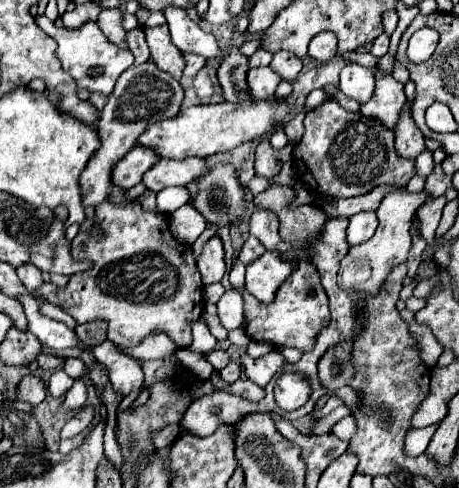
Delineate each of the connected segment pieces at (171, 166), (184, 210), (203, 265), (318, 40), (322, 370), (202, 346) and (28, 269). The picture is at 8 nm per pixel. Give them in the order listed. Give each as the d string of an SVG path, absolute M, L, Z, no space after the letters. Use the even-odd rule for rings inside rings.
M161 158L147 170L141 184L153 192L159 192L167 186L189 186L205 170L207 166L201 158L187 158L187 160Z
M185 204L169 216L169 228L179 242L193 244L207 228L207 220L191 204Z
M215 236L213 242L209 242L203 248L203 254L197 262L197 268L199 268L205 284L221 282L221 278L225 274L225 250L223 250L223 242L219 236Z
M321 32L311 40L311 56L319 62L327 62L337 54L337 36L333 32Z
M345 342L337 348L331 348L323 360L319 360L319 378L323 386L329 390L329 394L345 386L353 378L353 366L351 366L351 352L353 352L353 342Z
M200 318L192 327L193 342L189 348L201 354L213 351L217 340L209 331L203 318Z
M23 264L17 268L17 276L21 278L23 286L29 290L29 292L37 292L37 288L41 288L45 284L43 280L43 274L39 268L35 268L33 264Z

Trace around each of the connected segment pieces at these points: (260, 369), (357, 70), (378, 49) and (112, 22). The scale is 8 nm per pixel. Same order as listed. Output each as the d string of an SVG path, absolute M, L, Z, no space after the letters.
M275 350L261 356L261 358L251 358L247 352L243 352L239 356L239 364L241 364L245 376L261 388L267 386L267 382L273 378L275 372L279 372L283 362L285 362L285 358Z
M347 64L341 70L341 82L339 82L339 90L343 94L347 94L349 98L361 102L367 102L373 96L375 90L375 76L373 70L359 66L359 64Z
M381 34L381 36L373 42L371 54L377 56L377 58L381 58L381 56L387 54L387 50L389 50L389 34Z
M117 8L103 10L97 16L97 24L99 24L99 30L107 36L109 42L127 48L127 44L125 44L125 30L121 26L121 10L117 10Z

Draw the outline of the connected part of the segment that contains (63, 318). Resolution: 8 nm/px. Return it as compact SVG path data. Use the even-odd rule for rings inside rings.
M43 304L43 306L41 306L41 314L45 314L45 316L49 316L49 318L55 318L55 320L67 324L70 329L75 329L77 326L75 320L69 316L67 312L63 312L59 306L55 306L55 304Z

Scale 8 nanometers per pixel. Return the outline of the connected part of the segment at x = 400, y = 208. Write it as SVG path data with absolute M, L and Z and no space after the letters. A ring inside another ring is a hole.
M395 188L391 192L387 192L377 208L377 218L379 218L379 226L377 232L373 234L371 240L351 246L347 256L341 260L341 268L339 268L339 286L345 288L347 292L353 290L365 290L369 294L377 294L381 284L387 280L389 272L407 260L409 248L411 248L411 234L409 228L413 224L413 218L419 210L421 204L425 204L425 200L431 198L429 192L421 190L421 192L409 192L407 188Z

